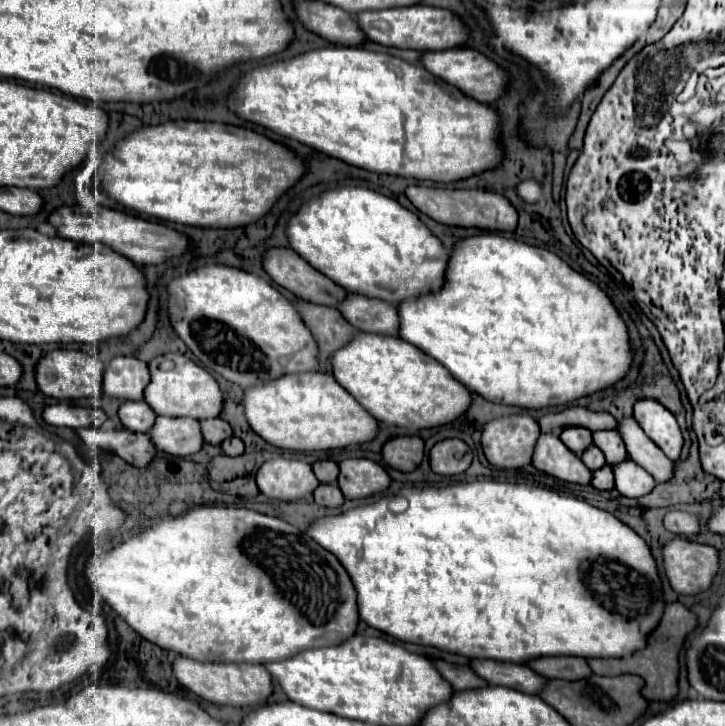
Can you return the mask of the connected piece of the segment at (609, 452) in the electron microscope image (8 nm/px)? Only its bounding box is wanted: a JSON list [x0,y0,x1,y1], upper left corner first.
[592,430,628,464]

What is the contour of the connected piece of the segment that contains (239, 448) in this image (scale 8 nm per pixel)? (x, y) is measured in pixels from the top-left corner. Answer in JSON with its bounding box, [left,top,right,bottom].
[220,436,244,456]

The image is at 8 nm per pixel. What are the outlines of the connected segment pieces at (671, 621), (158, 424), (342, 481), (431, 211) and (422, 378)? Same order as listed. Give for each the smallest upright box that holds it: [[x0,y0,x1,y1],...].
[[586,602,696,702],[146,416,204,456],[338,458,390,498],[406,186,518,232],[332,332,470,428]]

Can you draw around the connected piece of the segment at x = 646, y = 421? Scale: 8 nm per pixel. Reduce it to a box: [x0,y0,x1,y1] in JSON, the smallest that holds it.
[634,398,682,458]

